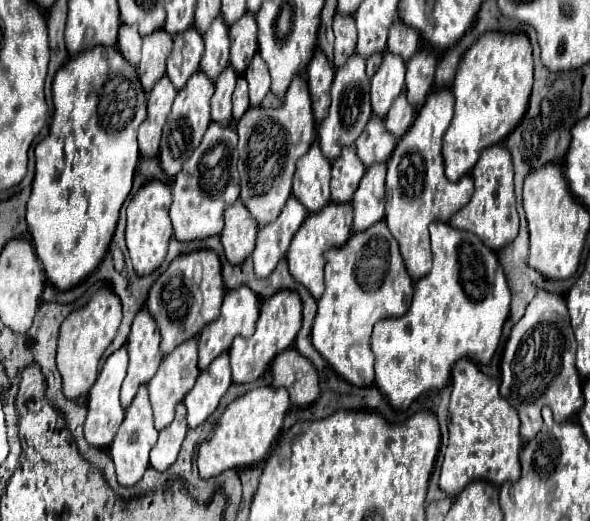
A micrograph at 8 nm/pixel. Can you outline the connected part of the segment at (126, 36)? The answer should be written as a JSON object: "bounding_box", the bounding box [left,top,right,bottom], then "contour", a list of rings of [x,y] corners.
{"bounding_box":[117,25,141,65],"contour":[[[121,25],[117,47],[119,47],[125,61],[129,61],[131,65],[139,63],[139,59],[141,59],[141,35],[135,31],[135,27]]]}

